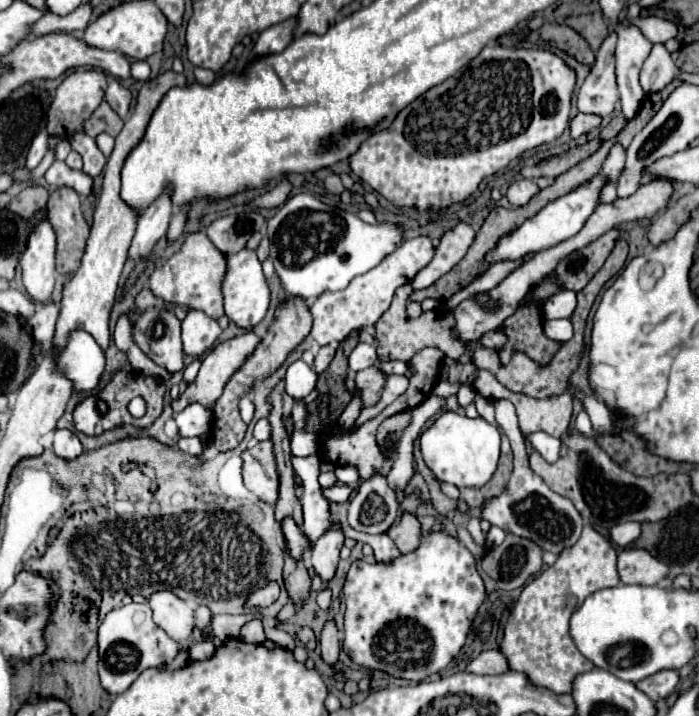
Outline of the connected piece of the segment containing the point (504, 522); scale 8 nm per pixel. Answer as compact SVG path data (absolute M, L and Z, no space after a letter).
M496 400L494 408L496 408L496 422L508 436L512 450L514 450L514 472L508 482L508 490L504 494L500 494L498 498L486 502L486 506L482 510L482 518L492 522L494 526L502 528L504 532L512 532L520 538L528 538L528 540L536 542L544 552L552 552L558 556L564 548L570 548L578 542L580 532L584 528L584 520L568 498L552 492L544 484L544 480L540 480L540 476L536 476L528 468L528 452L524 448L524 436L518 428L514 404L510 400Z

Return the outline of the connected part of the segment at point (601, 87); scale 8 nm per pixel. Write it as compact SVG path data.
M608 34L602 46L596 52L596 62L580 86L576 106L580 112L608 116L616 102L618 102L618 88L616 88L616 62L614 62L614 48L616 48L616 34Z

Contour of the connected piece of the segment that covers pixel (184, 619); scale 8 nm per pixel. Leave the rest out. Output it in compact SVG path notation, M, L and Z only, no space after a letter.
M160 590L148 596L148 604L154 612L154 622L176 642L186 642L196 624L194 608L168 590Z

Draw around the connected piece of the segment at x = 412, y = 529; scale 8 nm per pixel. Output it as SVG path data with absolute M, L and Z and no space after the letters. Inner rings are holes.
M404 514L400 524L394 524L388 530L388 536L396 542L402 554L414 552L420 544L420 522L416 520L414 514Z

